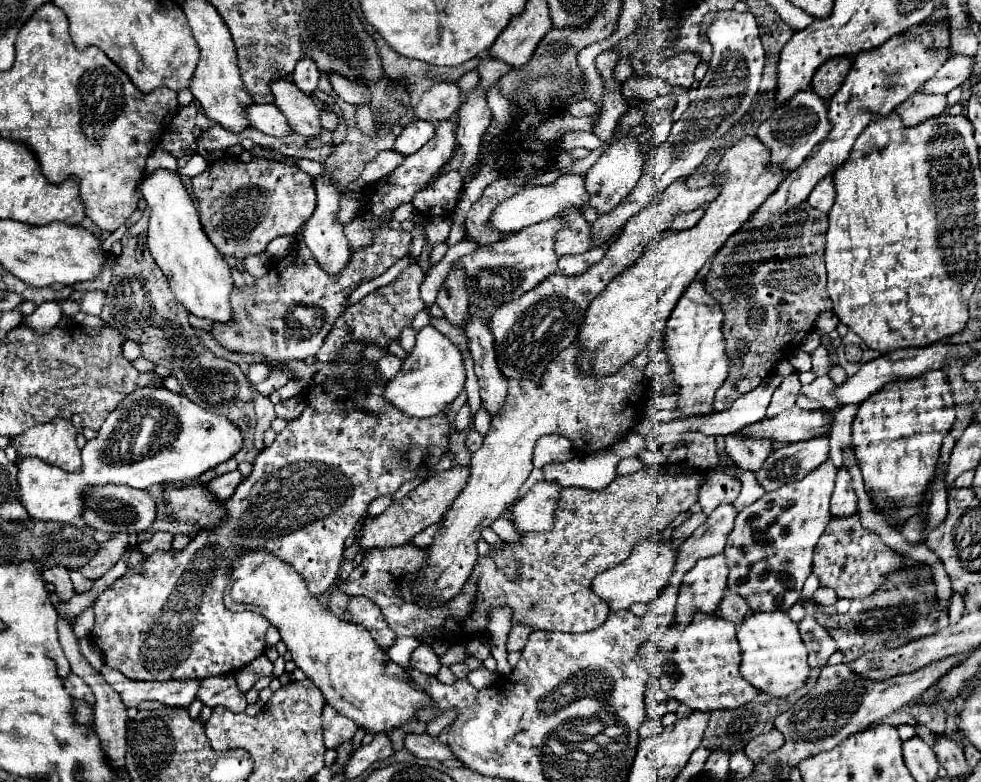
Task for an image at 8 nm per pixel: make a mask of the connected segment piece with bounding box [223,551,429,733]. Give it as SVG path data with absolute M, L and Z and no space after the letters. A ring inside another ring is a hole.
M255 551L241 555L231 569L231 579L223 593L226 608L233 612L251 610L267 617L271 625L275 625L281 633L281 639L287 643L287 649L293 655L297 667L323 691L325 701L335 707L341 715L351 717L359 727L365 727L371 733L393 731L405 721L413 719L415 707L427 705L427 695L405 675L401 665L391 665L387 653L373 641L373 637L351 621L337 619L329 609L323 609L317 599L307 591L305 581L291 571L291 567L279 561L275 555L267 551Z

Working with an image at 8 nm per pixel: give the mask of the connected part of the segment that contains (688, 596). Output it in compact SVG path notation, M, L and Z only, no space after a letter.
M713 555L699 559L693 569L683 577L679 589L679 601L675 607L675 623L687 625L693 617L693 611L713 613L719 601L725 595L727 587L727 563L725 555Z

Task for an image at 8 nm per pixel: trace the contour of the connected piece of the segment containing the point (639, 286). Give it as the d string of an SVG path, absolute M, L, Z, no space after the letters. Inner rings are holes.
M745 135L735 145L727 147L713 173L713 183L719 187L719 195L703 207L699 223L691 229L675 231L647 249L631 267L627 267L627 271L619 273L599 297L593 299L579 331L579 343L585 349L581 355L583 369L595 375L609 375L623 363L631 361L651 337L663 333L675 303L697 277L705 261L713 257L723 241L763 205L781 181L783 175L771 165L769 151L757 137Z

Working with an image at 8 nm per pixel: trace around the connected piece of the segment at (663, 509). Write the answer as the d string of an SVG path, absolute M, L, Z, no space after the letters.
M677 463L615 477L603 491L564 488L555 510L553 531L519 535L519 541L503 541L499 549L479 555L463 591L441 607L415 603L411 581L419 577L417 571L427 563L429 549L413 543L367 551L361 565L351 571L339 589L349 597L365 595L375 601L397 637L425 637L433 631L445 631L443 641L461 643L463 637L463 643L467 643L473 637L487 635L489 609L493 607L509 607L513 611L511 623L523 623L531 629L591 631L609 615L605 601L591 591L595 575L625 561L639 539L669 527L677 513L697 503L699 487L699 471Z

